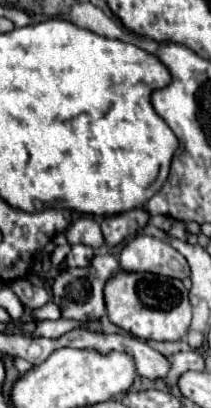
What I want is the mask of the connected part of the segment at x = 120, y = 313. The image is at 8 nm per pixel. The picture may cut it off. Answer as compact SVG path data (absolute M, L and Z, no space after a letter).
M115 273L105 285L105 307L111 323L139 339L177 341L185 337L191 323L191 305L183 283L153 273Z

